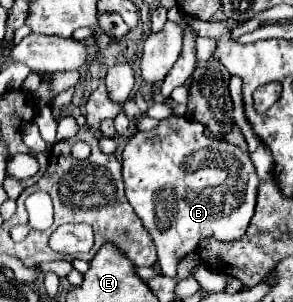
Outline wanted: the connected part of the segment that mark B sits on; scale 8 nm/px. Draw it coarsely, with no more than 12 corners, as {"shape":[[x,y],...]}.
{"shape":[[174,115],[122,151],[162,273],[236,241],[260,185],[246,151]]}

